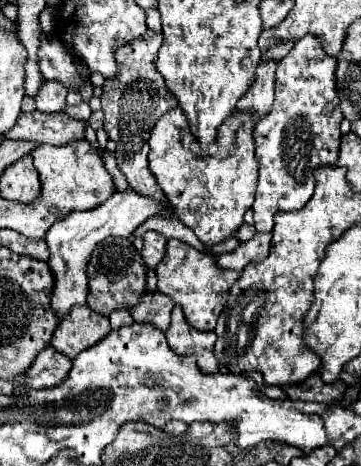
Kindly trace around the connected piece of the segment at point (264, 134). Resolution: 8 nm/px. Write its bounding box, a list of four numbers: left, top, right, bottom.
[252,35,342,233]

